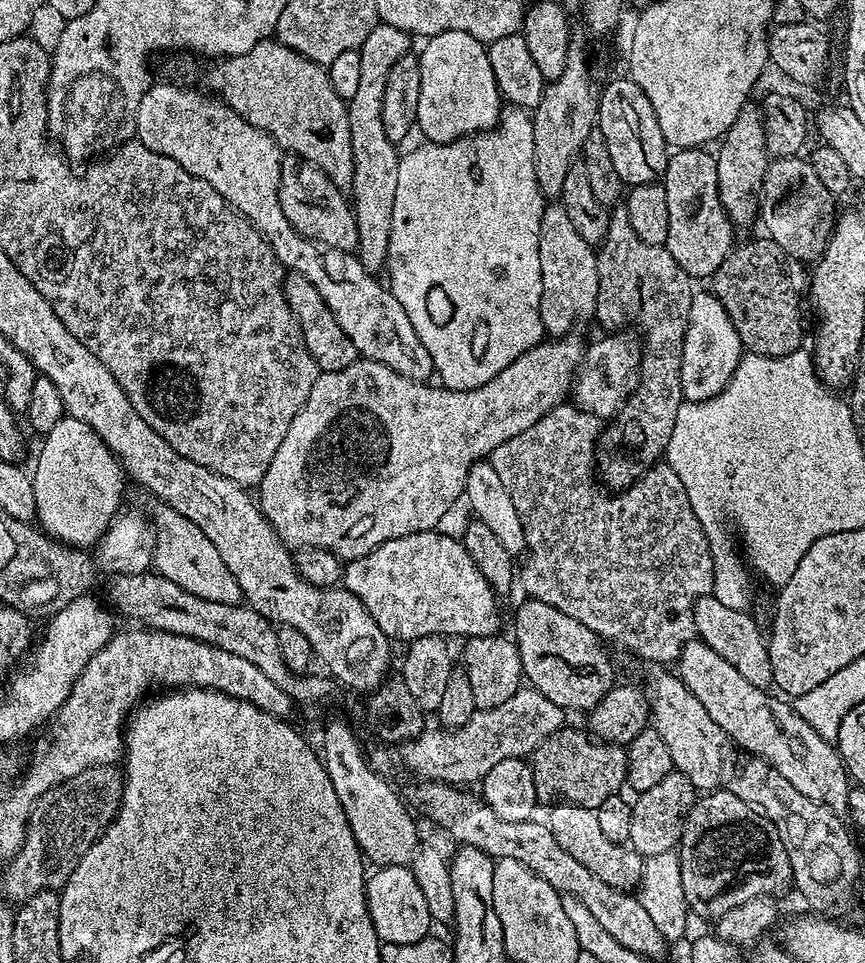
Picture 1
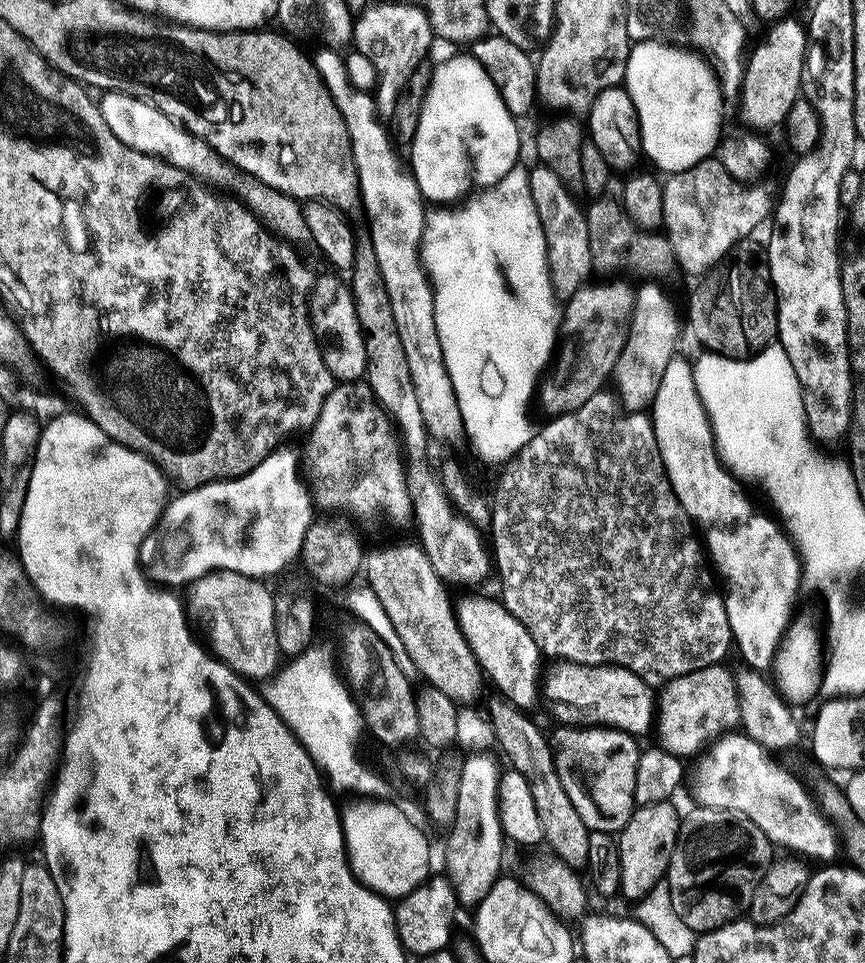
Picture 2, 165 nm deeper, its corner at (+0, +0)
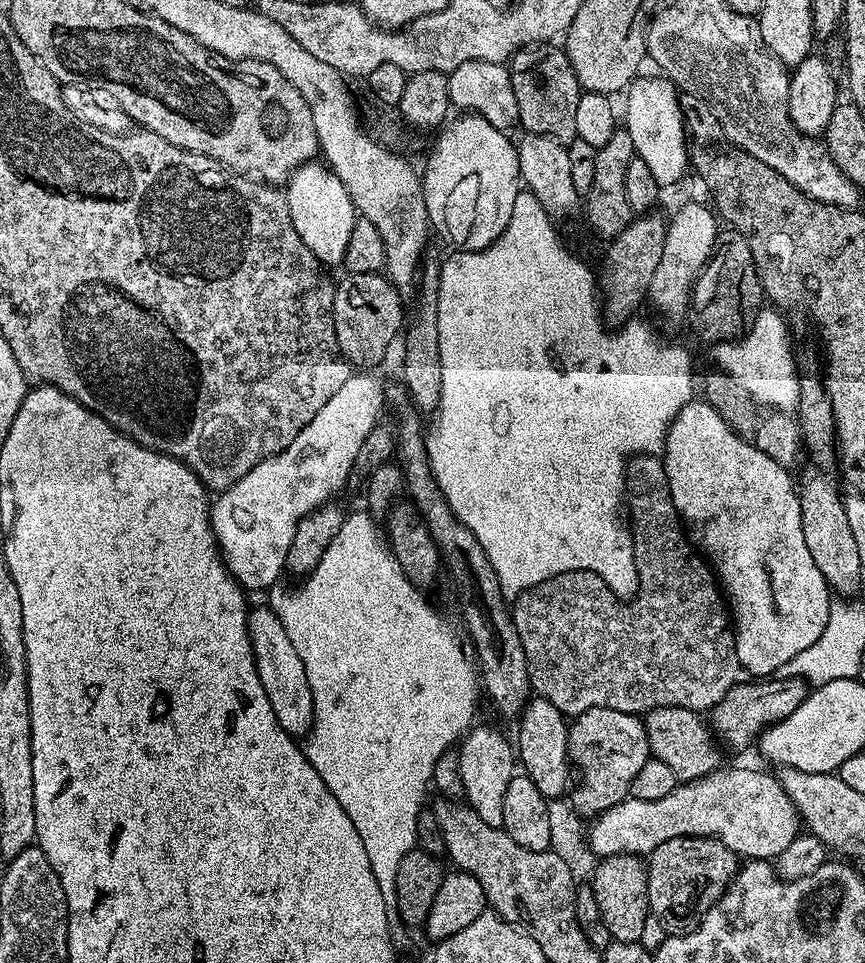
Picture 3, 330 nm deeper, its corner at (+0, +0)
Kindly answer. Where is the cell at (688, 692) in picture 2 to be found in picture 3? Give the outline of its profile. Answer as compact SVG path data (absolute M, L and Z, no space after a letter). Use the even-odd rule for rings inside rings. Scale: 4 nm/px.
M788 674L785 680L772 678L767 682L738 682L710 710L710 727L721 745L729 744L732 748L748 748L757 743L758 737L765 728L784 720L808 696L810 685L799 676Z

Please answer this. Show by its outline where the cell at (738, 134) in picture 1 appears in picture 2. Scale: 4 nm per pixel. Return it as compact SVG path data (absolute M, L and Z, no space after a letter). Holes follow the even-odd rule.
M793 18L775 21L760 44L752 52L744 68L744 89L740 92L740 112L749 129L772 128L787 121L794 102L801 95L804 79L804 53L808 51L808 37L803 23Z

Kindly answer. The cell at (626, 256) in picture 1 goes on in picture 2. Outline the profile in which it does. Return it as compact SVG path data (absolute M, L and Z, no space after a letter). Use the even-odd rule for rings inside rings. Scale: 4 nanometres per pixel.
M596 198L591 201L592 205L586 208L586 230L590 230L590 258L593 269L599 272L616 272L612 274L624 274L629 272L632 276L644 276L640 278L660 278L656 276L668 276L677 267L676 255L670 246L667 235L659 231L645 232L624 213L624 206L619 199Z

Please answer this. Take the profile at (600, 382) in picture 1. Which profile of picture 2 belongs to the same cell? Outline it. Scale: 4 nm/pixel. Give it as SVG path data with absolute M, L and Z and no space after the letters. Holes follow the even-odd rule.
M644 282L641 288L635 289L636 293L636 305L632 308L632 320L628 324L628 337L626 338L626 346L622 346L622 354L618 354L618 362L616 363L616 370L614 373L614 384L616 380L616 388L614 387L615 395L618 397L619 403L622 405L625 412L644 412L651 409L652 399L658 394L658 386L662 382L662 374L666 374L666 366L670 363L670 358L677 355L678 348L676 348L676 339L680 336L680 324L676 321L676 312L672 309L672 304L668 301L668 296L659 288L659 283L656 282Z

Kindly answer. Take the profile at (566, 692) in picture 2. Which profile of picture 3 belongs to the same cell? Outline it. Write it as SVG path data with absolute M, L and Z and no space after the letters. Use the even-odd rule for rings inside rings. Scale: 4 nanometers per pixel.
M653 708L643 717L649 753L674 770L677 781L687 782L709 776L721 767L721 749L705 717L689 708Z

